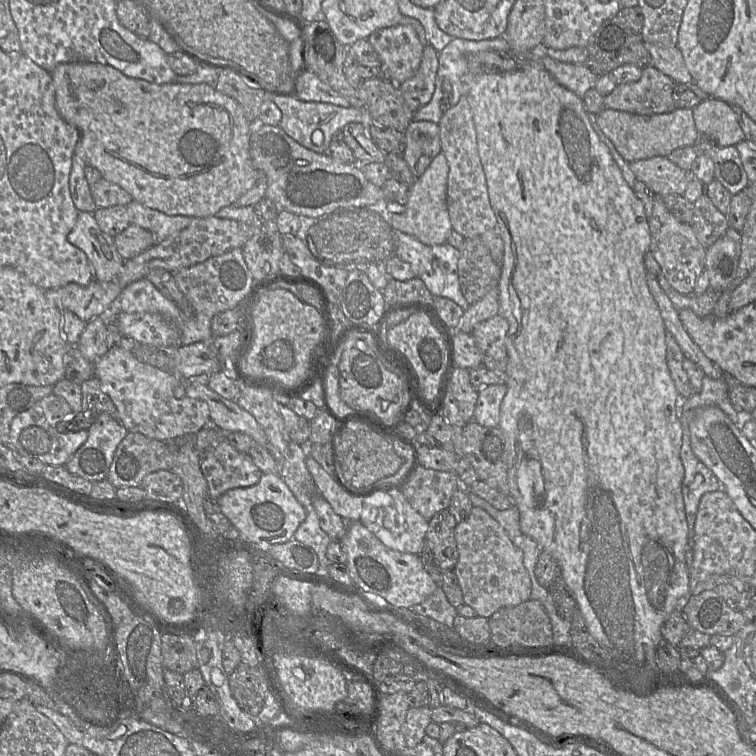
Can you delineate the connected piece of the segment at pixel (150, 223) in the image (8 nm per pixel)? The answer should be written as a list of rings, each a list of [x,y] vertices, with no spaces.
[[[132,200],[127,206],[130,220],[154,235],[156,242],[161,242],[168,237],[186,228],[193,218],[182,215],[168,215],[159,210],[143,206],[136,200]]]

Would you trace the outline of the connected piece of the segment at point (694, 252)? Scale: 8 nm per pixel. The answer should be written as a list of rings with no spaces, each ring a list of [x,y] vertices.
[[[655,195],[648,219],[651,235],[650,251],[670,285],[679,293],[694,294],[697,279],[705,270],[706,250],[698,241],[692,227],[676,219],[665,207],[663,196]]]

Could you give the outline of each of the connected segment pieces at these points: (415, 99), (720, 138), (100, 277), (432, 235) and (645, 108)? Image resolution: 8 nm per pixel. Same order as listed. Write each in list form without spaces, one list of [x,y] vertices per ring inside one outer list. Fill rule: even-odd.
[[[430,45],[424,47],[416,74],[399,85],[409,108],[416,112],[432,99],[439,66],[438,52]]]
[[[708,98],[700,101],[692,111],[700,136],[713,140],[719,146],[735,146],[745,140],[736,114],[727,102]]]
[[[79,211],[67,240],[86,254],[94,277],[100,282],[112,280],[123,266],[124,260],[116,249],[113,237],[99,228],[91,212]]]
[[[441,151],[432,160],[426,171],[410,185],[409,199],[405,205],[404,213],[389,212],[386,207],[387,200],[385,199],[367,208],[377,212],[395,231],[409,234],[425,245],[444,244],[453,230],[447,209],[448,172],[447,160]]]
[[[649,65],[642,69],[642,74],[638,81],[617,85],[607,95],[602,95],[595,88],[591,88],[585,93],[583,102],[588,113],[595,114],[596,116],[607,109],[620,110],[643,116],[669,113],[677,108],[672,95],[675,85],[676,83],[673,79],[652,65]]]

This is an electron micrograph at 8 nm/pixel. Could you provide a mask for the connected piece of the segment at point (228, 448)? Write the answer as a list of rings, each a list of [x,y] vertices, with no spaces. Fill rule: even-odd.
[[[227,440],[201,452],[200,468],[213,499],[233,488],[253,486],[263,475],[249,454],[239,452]]]

